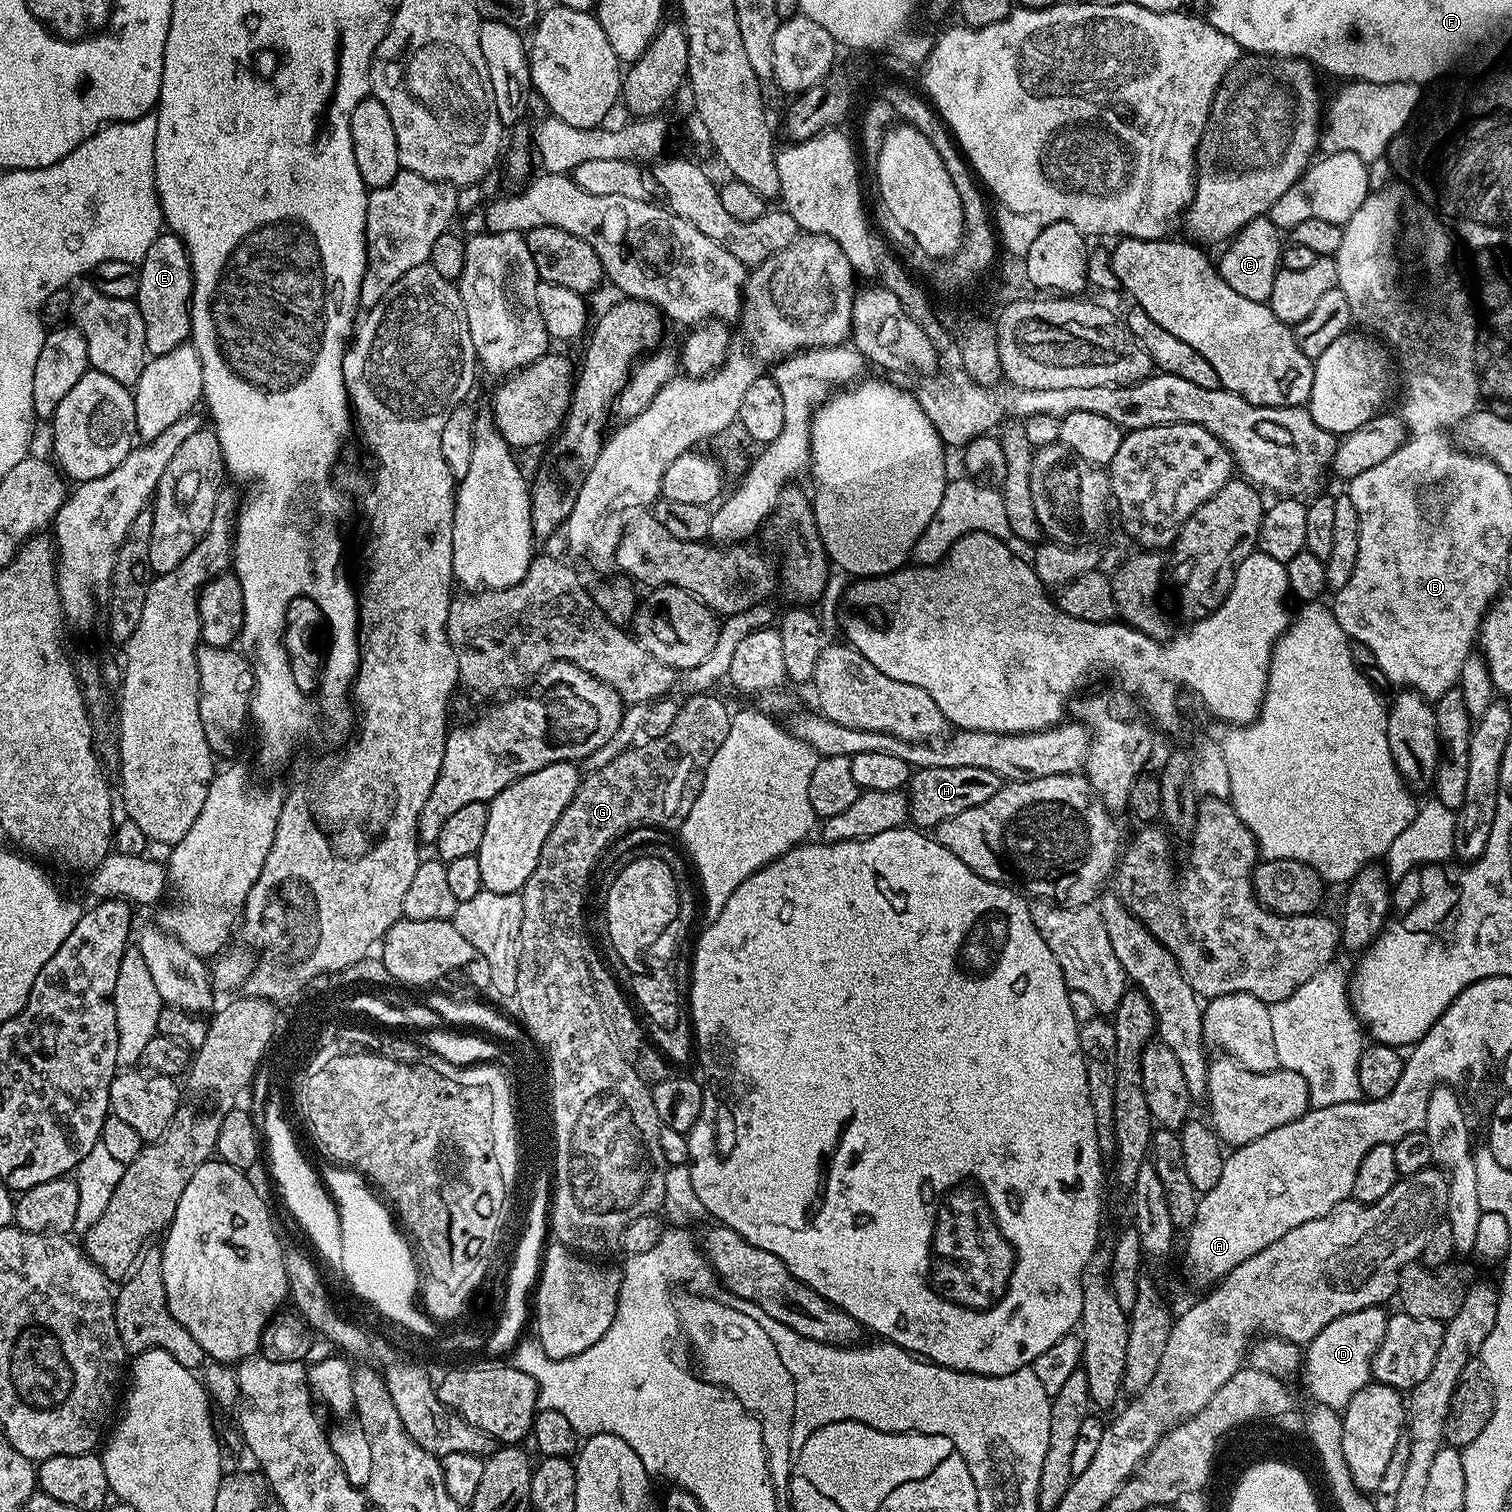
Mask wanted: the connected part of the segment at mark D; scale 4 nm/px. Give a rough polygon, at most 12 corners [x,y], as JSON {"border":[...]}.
{"border":[[1360,1306],[1306,1346],[1312,1400],[1343,1410],[1373,1379],[1389,1313]]}

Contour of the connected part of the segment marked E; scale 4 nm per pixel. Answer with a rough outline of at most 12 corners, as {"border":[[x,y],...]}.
{"border":[[161,231],[134,299],[149,357],[192,331],[192,267],[179,236]]}

